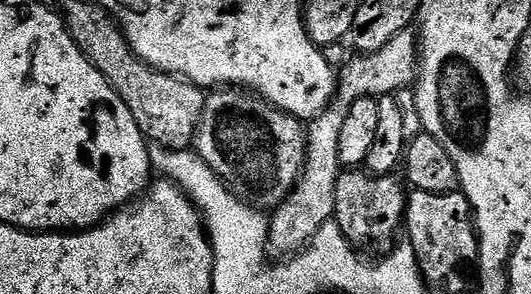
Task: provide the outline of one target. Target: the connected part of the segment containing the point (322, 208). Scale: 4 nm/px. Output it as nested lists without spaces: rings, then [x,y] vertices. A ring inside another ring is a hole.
[[[413,30],[396,33],[384,49],[359,54],[336,79],[336,98],[317,119],[309,120],[306,133],[306,163],[294,192],[269,216],[270,237],[268,247],[278,257],[290,257],[301,252],[320,233],[324,224],[334,218],[336,181],[344,168],[340,161],[340,125],[357,99],[394,95],[401,87],[409,88],[415,82],[420,62],[420,43]]]

